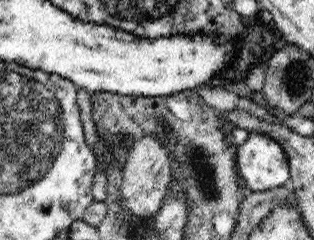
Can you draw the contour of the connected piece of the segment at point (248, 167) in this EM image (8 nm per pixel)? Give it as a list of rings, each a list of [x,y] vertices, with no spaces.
[[[253,130],[235,152],[237,171],[247,192],[262,192],[289,184],[289,161],[283,146],[267,133]]]

